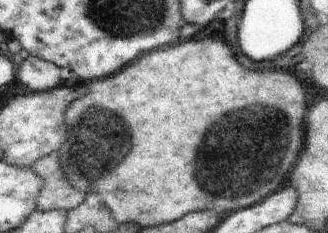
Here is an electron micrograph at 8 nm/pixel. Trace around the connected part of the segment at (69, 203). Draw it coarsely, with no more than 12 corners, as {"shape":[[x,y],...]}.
{"shape":[[58,154],[30,168],[44,181],[36,209],[70,210],[87,193],[64,174]]}

